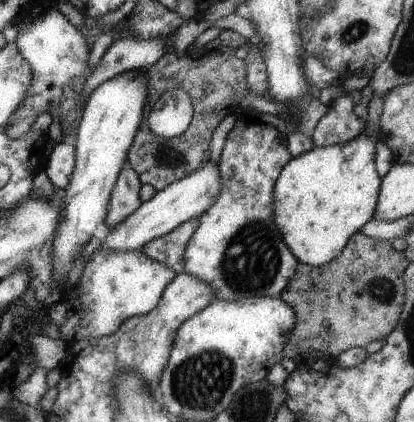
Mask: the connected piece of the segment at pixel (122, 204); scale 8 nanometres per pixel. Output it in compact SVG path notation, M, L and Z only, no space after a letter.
M126 162L116 182L115 190L112 192L108 218L105 220L105 226L109 230L115 228L117 224L120 224L127 216L130 216L131 212L136 212L137 208L141 207L141 188L140 174Z

